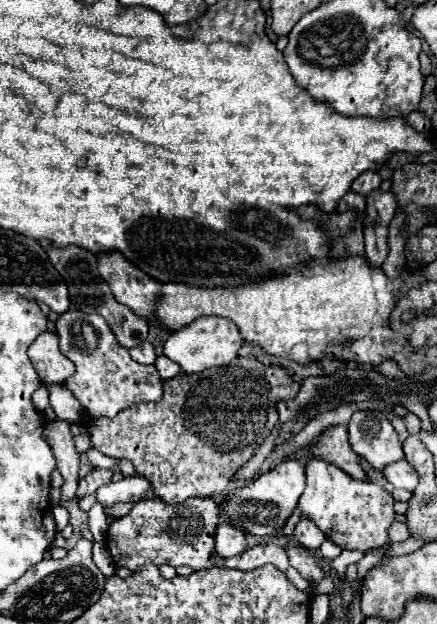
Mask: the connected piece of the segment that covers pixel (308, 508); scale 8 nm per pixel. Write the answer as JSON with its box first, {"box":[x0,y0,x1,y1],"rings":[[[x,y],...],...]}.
{"box":[299,458,395,550],"rings":[[[321,458],[307,460],[307,486],[299,498],[301,514],[313,520],[319,530],[343,550],[371,550],[389,542],[387,530],[395,522],[393,496],[373,482],[359,482],[335,464]]]}

